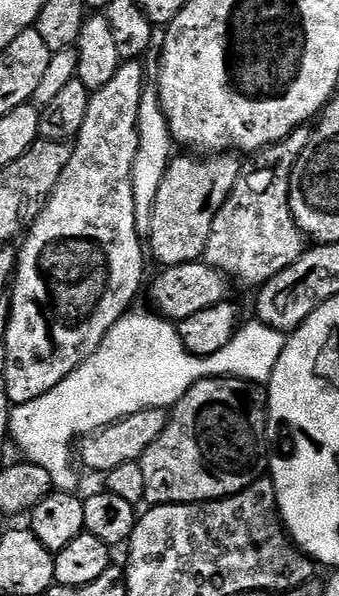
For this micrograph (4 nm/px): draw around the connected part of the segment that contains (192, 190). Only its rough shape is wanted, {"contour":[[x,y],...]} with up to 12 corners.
{"contour":[[235,153],[168,163],[147,235],[160,268],[198,263],[241,174]]}

